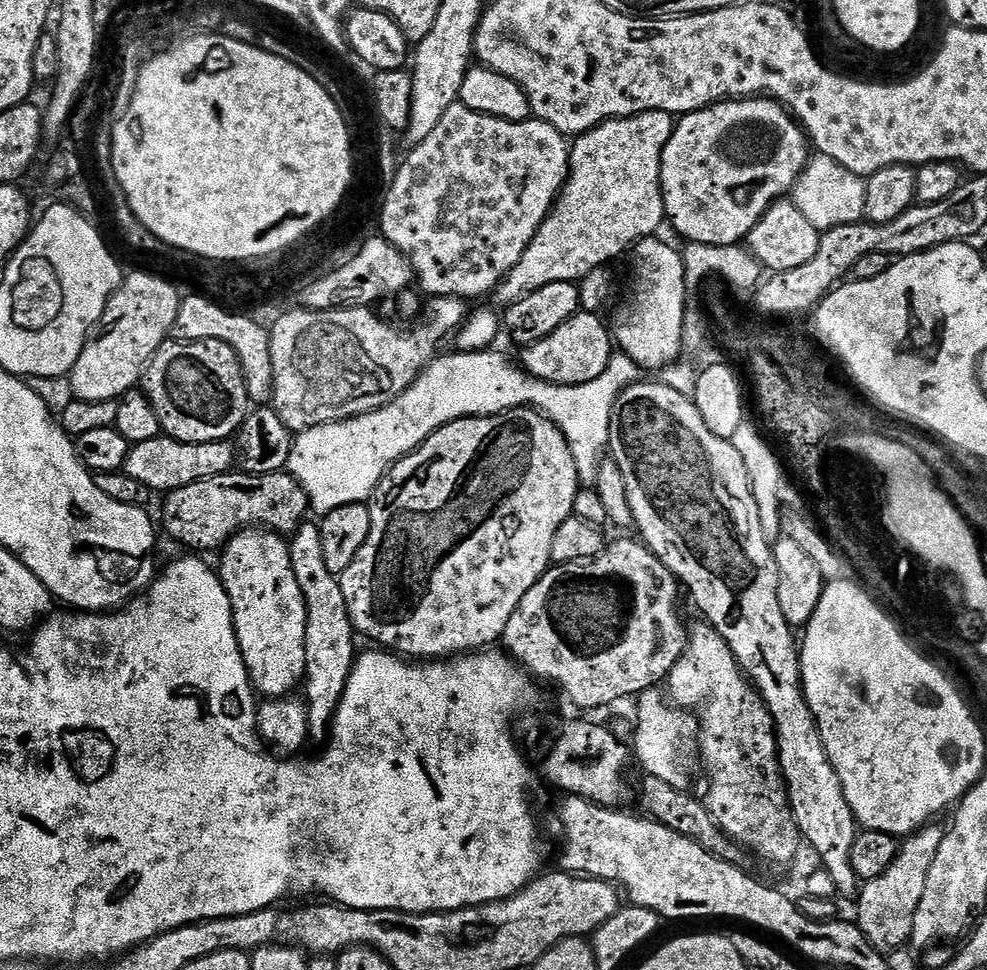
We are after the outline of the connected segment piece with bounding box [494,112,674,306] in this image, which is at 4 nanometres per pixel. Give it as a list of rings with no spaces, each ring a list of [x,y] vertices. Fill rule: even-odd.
[[[643,112],[637,116],[623,116],[617,120],[607,120],[606,123],[600,124],[597,128],[591,128],[588,132],[584,132],[575,137],[574,143],[570,148],[568,158],[568,179],[564,186],[564,191],[560,193],[557,201],[552,206],[551,212],[542,222],[542,226],[538,230],[538,234],[534,234],[534,238],[530,242],[530,246],[526,246],[526,250],[522,254],[522,258],[515,266],[504,276],[503,280],[496,285],[494,296],[504,303],[504,306],[517,304],[522,298],[526,298],[534,290],[538,290],[542,286],[550,286],[554,282],[580,282],[585,276],[590,274],[590,270],[602,268],[611,265],[611,260],[616,260],[620,255],[627,253],[629,249],[636,245],[639,240],[647,240],[655,237],[660,227],[665,227],[666,217],[664,215],[664,199],[662,198],[662,186],[660,185],[660,159],[664,153],[666,142],[670,142],[672,130],[674,127],[674,116],[671,112]]]

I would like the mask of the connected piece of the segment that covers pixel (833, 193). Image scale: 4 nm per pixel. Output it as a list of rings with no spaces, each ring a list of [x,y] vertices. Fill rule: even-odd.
[[[816,154],[809,159],[804,173],[796,179],[790,199],[798,206],[798,210],[802,210],[804,217],[810,221],[810,226],[823,234],[832,228],[858,224],[864,220],[866,180],[865,177],[846,170],[846,166],[834,162],[834,158]]]

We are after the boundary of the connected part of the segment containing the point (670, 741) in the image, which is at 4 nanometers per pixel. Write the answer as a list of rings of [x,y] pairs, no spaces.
[[[649,690],[641,692],[639,696],[635,697],[634,704],[637,704],[637,708],[636,716],[634,715],[634,741],[636,740],[634,760],[635,763],[637,760],[645,768],[643,771],[647,775],[662,778],[662,782],[670,782],[670,786],[675,788],[687,789],[689,787],[688,775],[691,774],[692,768],[694,772],[698,764],[698,724],[687,711],[673,706],[663,695],[660,697],[658,693],[659,691]]]

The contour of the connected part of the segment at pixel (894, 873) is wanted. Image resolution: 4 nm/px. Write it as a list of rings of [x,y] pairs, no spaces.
[[[930,822],[911,836],[905,837],[901,843],[900,853],[890,864],[889,870],[880,874],[878,878],[865,881],[859,891],[855,921],[871,944],[880,951],[897,951],[912,935],[914,911],[922,900],[926,888],[926,875],[930,872],[930,866],[933,865],[946,831],[943,825],[938,825]]]

